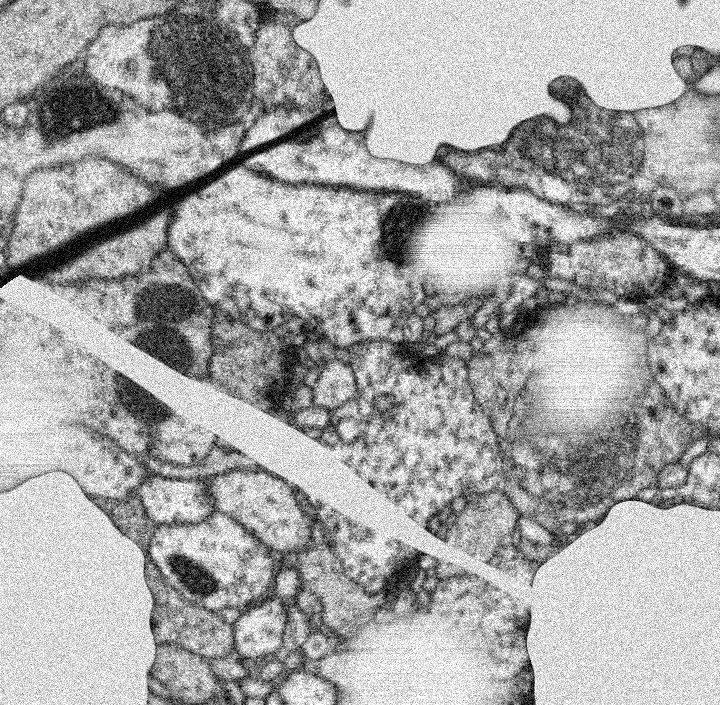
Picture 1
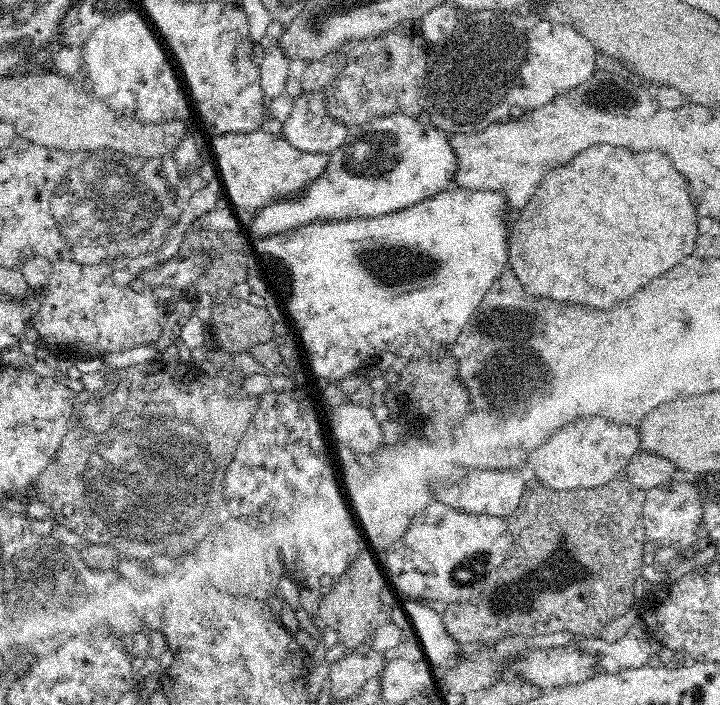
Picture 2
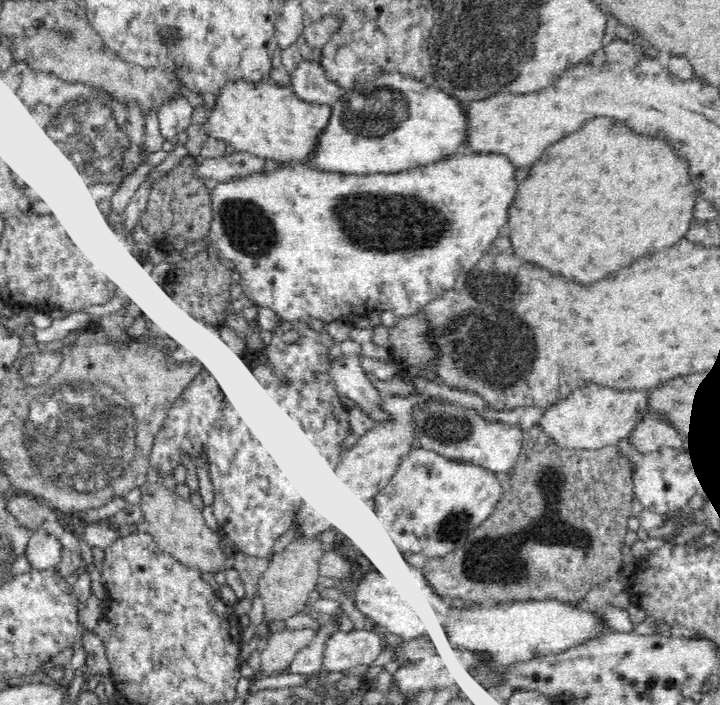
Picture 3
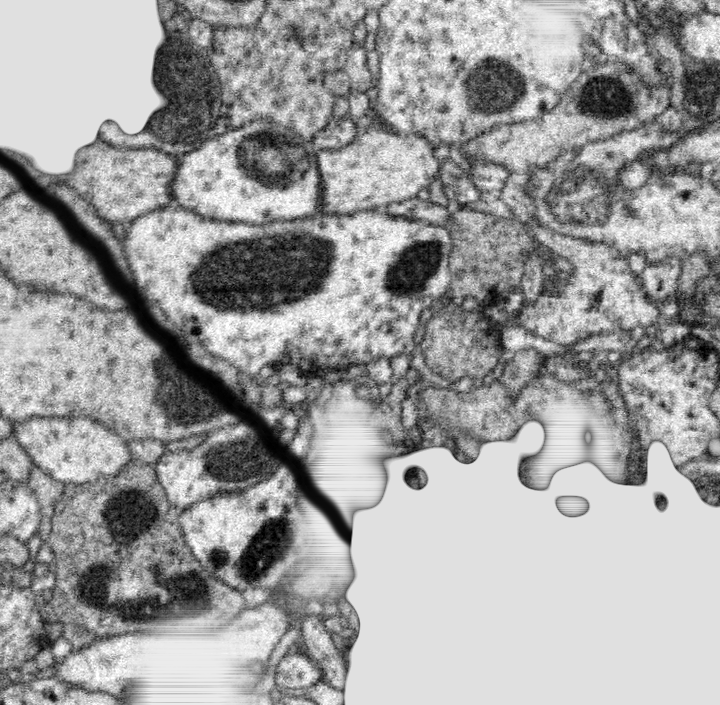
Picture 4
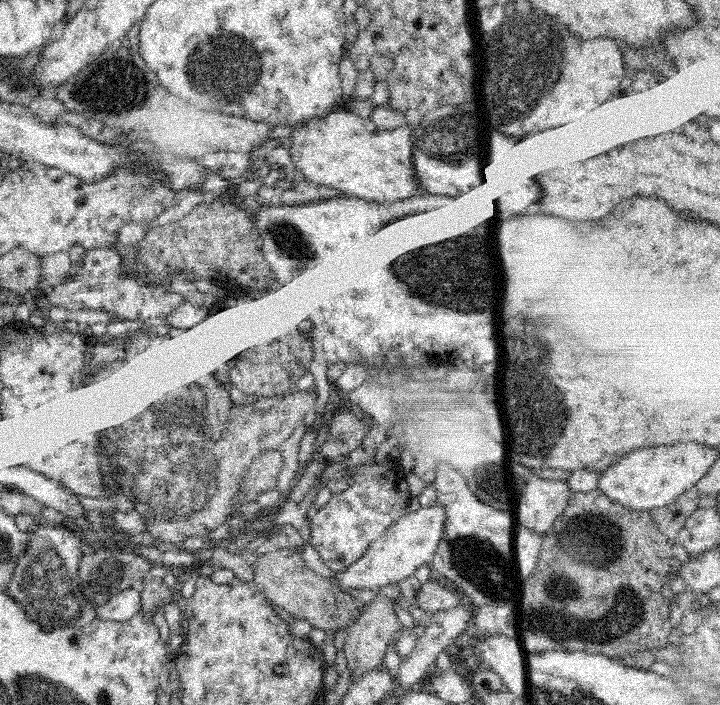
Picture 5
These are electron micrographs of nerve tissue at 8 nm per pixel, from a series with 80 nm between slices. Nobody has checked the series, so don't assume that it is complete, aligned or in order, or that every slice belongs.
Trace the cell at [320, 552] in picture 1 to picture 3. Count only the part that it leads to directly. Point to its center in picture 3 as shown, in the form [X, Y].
[282, 587]

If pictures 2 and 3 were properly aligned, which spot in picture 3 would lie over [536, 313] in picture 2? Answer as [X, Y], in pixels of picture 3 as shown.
[525, 278]

